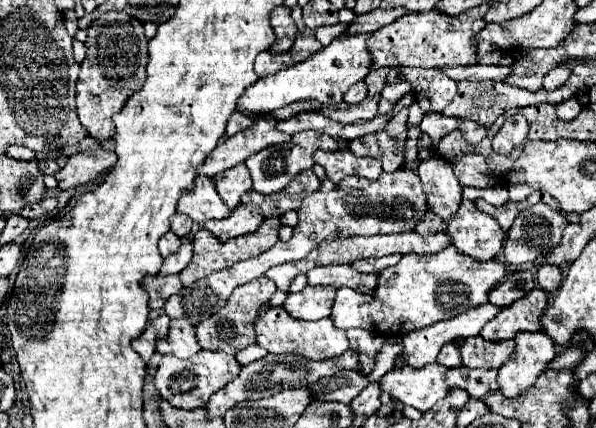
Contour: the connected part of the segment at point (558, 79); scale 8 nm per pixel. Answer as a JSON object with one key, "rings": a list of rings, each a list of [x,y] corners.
{"rings":[[[559,67],[559,69],[553,69],[551,73],[547,73],[547,77],[543,79],[543,87],[547,89],[547,91],[555,91],[555,89],[559,89],[559,87],[563,87],[565,83],[567,83],[567,79],[569,79],[569,75],[571,75],[571,69],[563,69],[563,67]]]}

